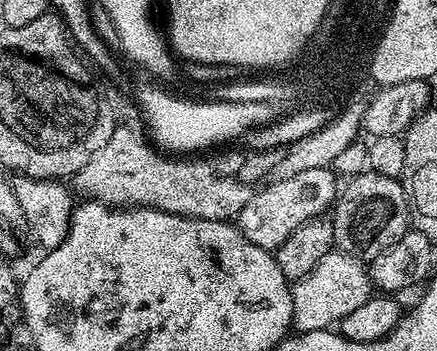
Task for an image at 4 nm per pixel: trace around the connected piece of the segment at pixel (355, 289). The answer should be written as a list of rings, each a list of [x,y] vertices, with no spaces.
[[[331,250],[315,266],[305,279],[292,284],[293,321],[298,332],[323,331],[340,324],[349,313],[354,312],[374,294],[375,288],[369,281],[366,264],[353,255]]]

